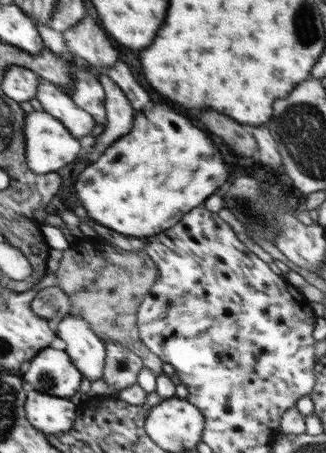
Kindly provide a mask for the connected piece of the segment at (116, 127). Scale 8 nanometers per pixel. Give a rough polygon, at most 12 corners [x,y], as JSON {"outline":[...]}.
{"outline":[[109,76],[99,77],[107,94],[108,122],[89,153],[93,162],[135,123],[133,104]]}

